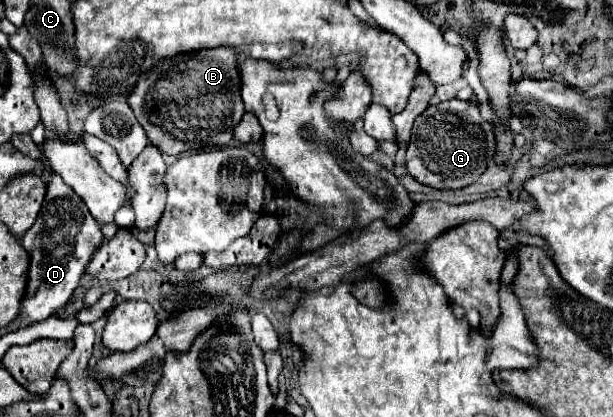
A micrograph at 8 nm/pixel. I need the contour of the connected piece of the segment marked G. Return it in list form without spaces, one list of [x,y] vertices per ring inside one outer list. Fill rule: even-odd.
[[[451,99],[427,107],[413,125],[407,149],[407,171],[435,189],[463,189],[475,183],[495,155],[493,123],[483,121],[475,101]]]

